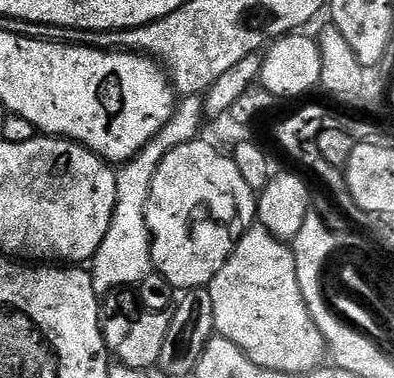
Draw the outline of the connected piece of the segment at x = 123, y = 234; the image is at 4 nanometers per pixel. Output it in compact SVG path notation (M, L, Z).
M155 142L143 146L137 157L129 159L118 167L117 204L113 208L113 220L109 224L109 232L105 232L105 240L101 240L101 248L97 248L95 257L89 263L89 273L95 291L106 296L113 290L131 288L142 278L153 272L151 256L151 234L146 224L146 202L150 192L150 182L154 178L157 163Z

